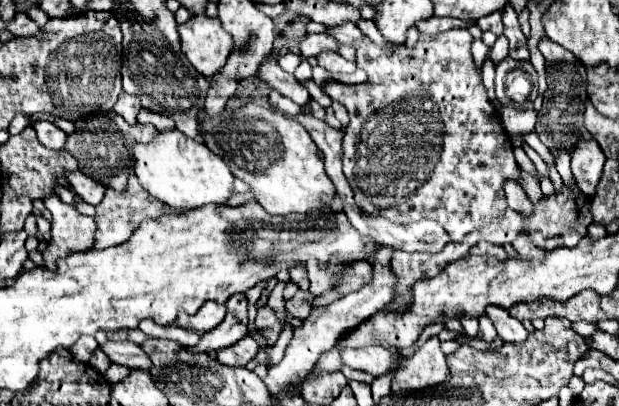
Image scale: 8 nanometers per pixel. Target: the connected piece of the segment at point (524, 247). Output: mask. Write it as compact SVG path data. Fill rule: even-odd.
M522 231L522 233L512 241L512 245L514 245L514 249L516 249L522 257L526 257L526 259L540 259L540 261L544 261L544 259L546 259L546 253L548 253L544 247L534 245L534 241L532 241L532 237L530 237L528 231Z

